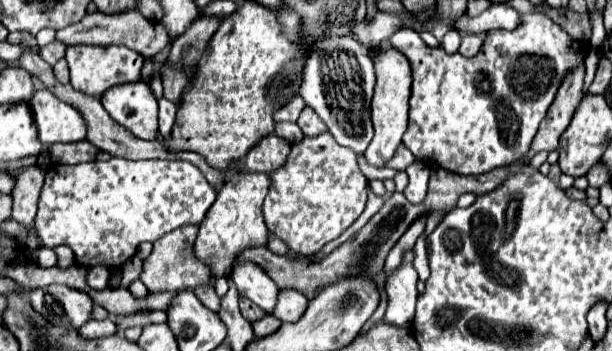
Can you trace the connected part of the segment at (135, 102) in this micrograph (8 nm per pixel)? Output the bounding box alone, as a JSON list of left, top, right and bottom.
[102,82,158,138]

